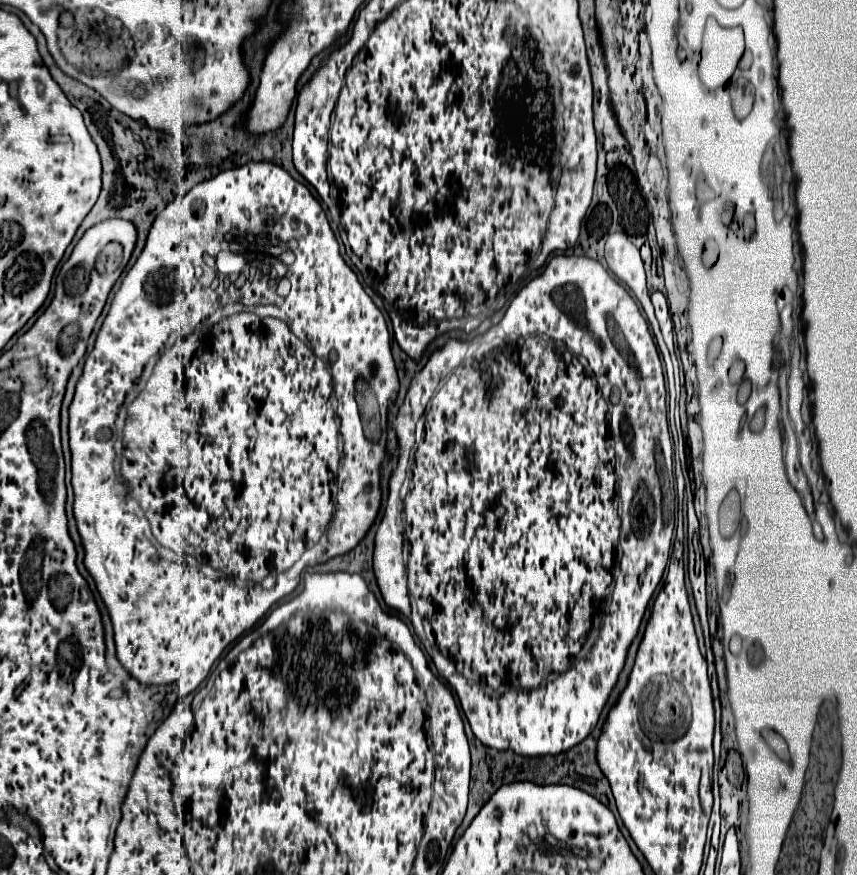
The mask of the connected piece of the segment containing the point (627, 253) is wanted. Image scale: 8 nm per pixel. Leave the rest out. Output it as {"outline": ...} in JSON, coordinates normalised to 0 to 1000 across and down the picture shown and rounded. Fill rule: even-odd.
{"outline":[[[728,264],[709,265],[709,269],[707,269],[706,296],[709,298],[712,310],[726,323],[730,323],[737,330],[737,335],[742,337],[742,342],[749,346],[751,358],[754,358],[758,371],[763,374],[763,381],[768,383],[765,362],[763,362],[763,353],[761,353],[761,346],[758,346],[758,335],[754,330],[751,301],[749,301],[747,287],[737,280],[735,271]]]}

